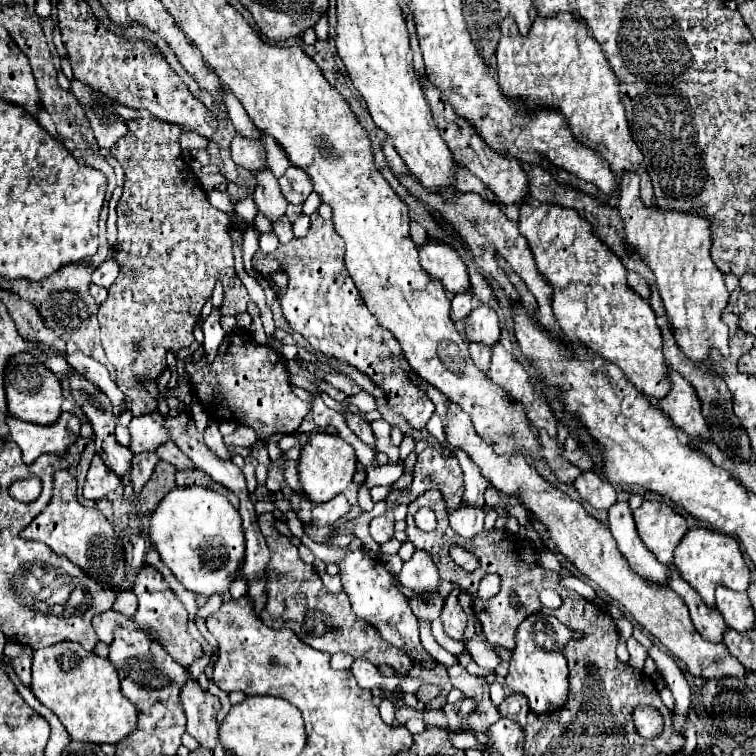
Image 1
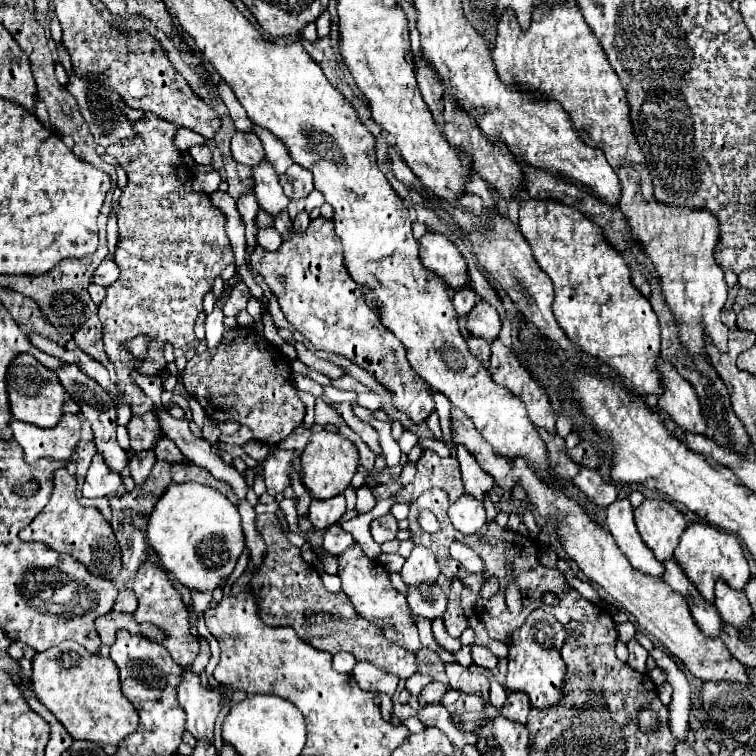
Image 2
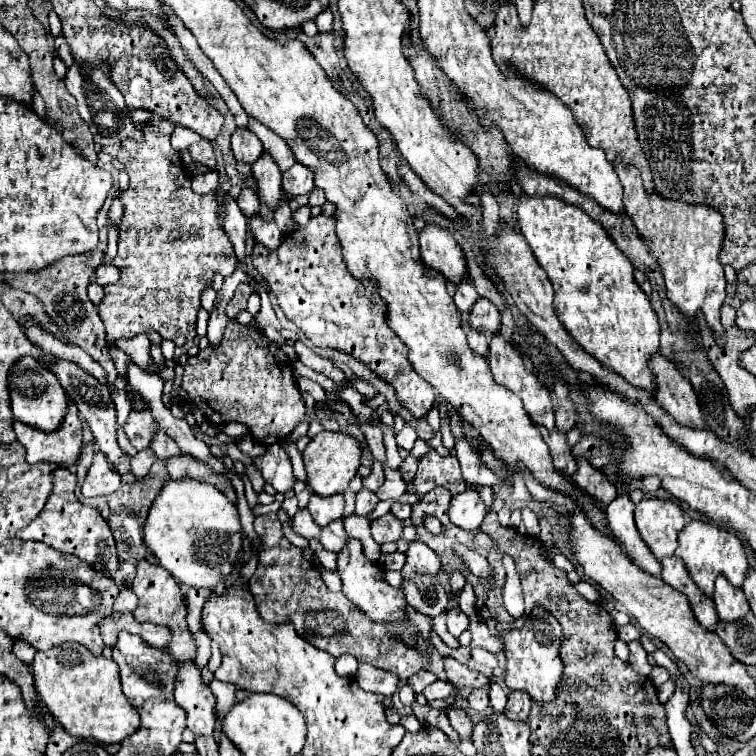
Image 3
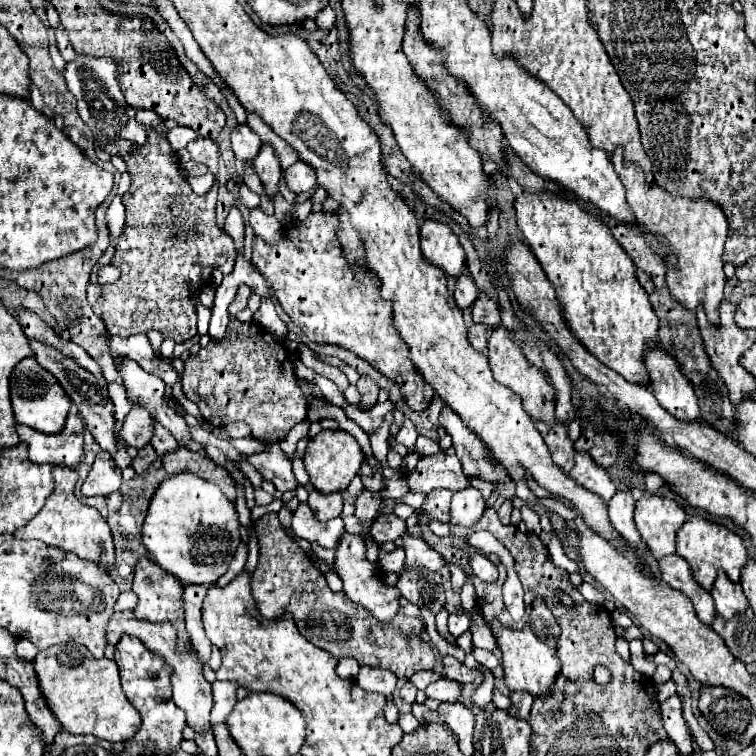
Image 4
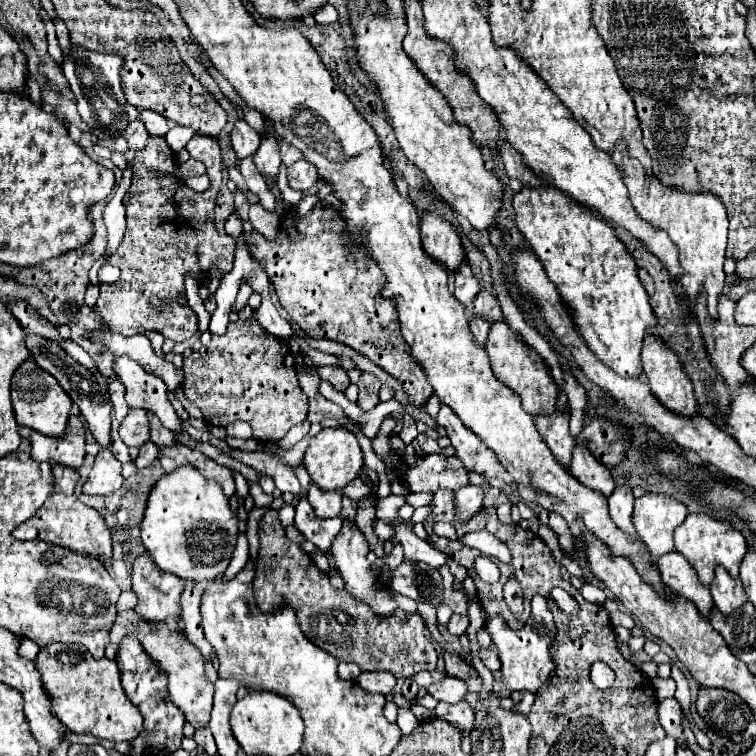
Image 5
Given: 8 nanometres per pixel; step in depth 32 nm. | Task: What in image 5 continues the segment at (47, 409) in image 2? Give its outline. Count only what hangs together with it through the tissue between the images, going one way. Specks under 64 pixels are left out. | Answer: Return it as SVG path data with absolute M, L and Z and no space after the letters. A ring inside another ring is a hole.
M32 358L26 360L12 376L12 406L18 426L32 428L46 436L56 436L56 438L66 436L72 400L64 392L64 388L56 382L56 378L44 372Z

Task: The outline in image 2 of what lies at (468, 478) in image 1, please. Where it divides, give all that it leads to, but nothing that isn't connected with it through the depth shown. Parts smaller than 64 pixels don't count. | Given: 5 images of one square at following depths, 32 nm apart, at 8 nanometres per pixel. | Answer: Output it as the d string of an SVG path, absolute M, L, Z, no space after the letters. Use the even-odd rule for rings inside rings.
M458 444L456 446L456 458L460 462L460 468L462 468L462 480L464 480L464 488L468 494L476 496L476 498L482 498L482 494L486 490L492 490L496 480L484 472L476 460L476 456L464 446L464 444Z

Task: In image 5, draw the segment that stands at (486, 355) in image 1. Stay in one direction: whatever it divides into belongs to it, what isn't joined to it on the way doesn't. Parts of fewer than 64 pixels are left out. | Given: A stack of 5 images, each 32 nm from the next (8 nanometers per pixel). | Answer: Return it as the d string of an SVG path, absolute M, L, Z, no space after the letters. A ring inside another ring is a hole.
M470 320L470 330L472 330L474 338L480 344L484 344L486 336L488 336L488 330L490 330L490 324L488 324L488 320Z

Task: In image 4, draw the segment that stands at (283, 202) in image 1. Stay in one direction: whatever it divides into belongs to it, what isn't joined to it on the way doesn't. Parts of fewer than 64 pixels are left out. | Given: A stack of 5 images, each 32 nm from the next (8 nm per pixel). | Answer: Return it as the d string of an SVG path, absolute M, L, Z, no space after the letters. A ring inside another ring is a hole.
M262 144L260 152L256 154L254 168L256 168L258 176L262 178L266 192L270 196L274 196L278 192L278 180L280 180L282 168L280 168L280 160L278 160L278 154L272 148L272 144Z

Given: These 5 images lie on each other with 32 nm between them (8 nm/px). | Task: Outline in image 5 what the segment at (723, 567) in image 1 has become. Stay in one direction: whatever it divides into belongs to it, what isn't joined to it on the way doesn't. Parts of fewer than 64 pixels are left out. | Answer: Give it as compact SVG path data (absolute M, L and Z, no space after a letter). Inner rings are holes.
M688 514L686 520L674 532L674 546L692 564L702 584L710 584L716 566L724 566L732 576L738 576L742 556L746 552L746 538L730 520L718 520L708 514Z

